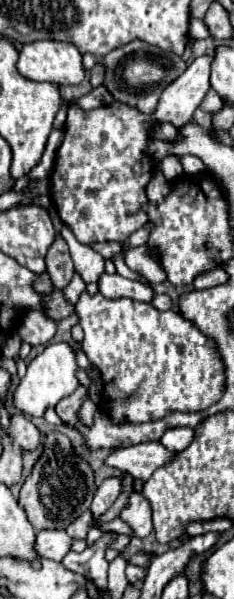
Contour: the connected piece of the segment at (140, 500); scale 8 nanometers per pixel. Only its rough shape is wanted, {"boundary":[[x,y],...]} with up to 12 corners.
{"boundary":[[132,493],[120,517],[136,537],[152,531],[150,503],[142,493]]}

